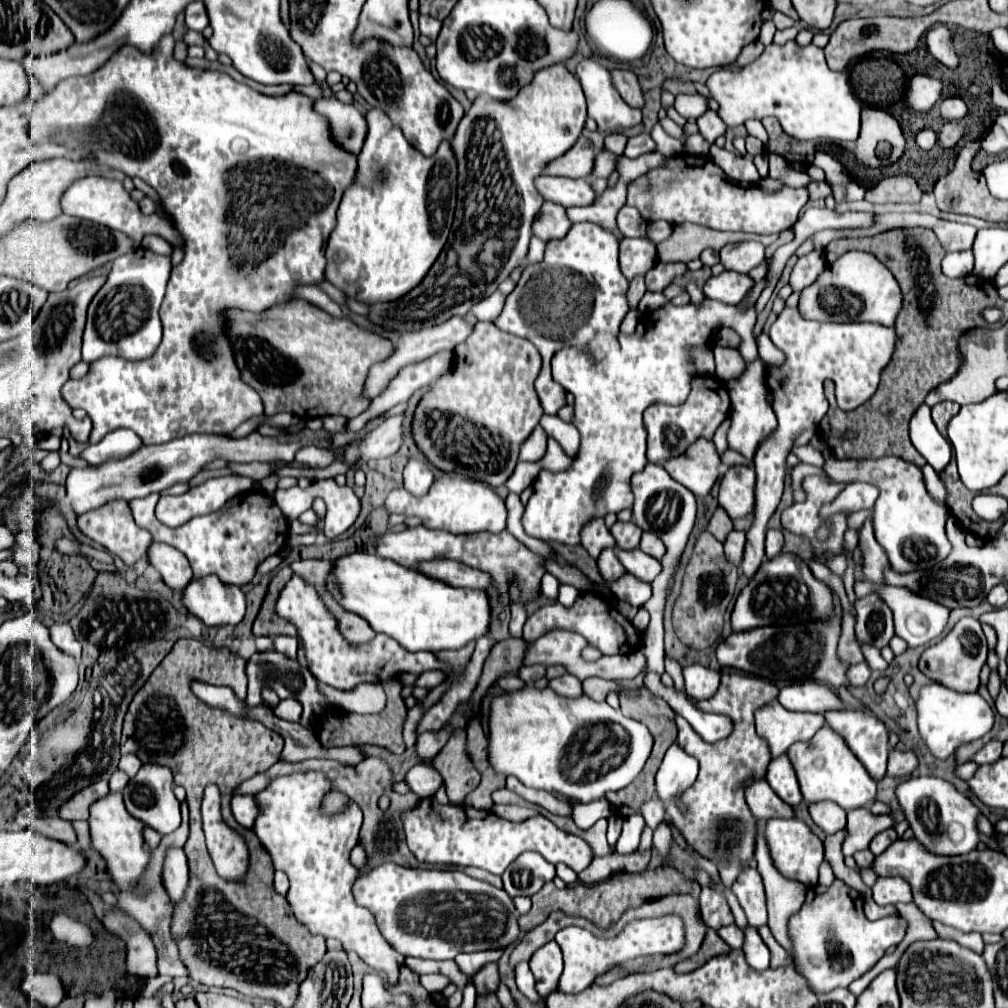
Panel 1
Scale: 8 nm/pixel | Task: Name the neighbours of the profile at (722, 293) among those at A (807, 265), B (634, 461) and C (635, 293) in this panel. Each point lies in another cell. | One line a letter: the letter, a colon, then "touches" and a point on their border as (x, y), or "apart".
A: apart
B: touches (722, 302)
C: apart

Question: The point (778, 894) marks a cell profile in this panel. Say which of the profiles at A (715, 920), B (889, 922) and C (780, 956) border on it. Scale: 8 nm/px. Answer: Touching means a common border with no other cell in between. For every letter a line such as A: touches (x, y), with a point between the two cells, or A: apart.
A: apart
B: touches (788, 929)
C: touches (779, 943)

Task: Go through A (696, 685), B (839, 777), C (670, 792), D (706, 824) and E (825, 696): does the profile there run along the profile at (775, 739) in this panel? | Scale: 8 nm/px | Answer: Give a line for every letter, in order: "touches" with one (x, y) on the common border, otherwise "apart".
A: apart
B: touches (806, 741)
C: apart
D: touches (756, 729)
E: touches (797, 711)

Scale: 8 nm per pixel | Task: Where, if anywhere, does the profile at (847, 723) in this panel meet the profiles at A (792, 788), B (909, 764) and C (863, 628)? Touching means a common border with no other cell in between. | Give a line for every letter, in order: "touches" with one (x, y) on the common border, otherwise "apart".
A: apart
B: touches (886, 761)
C: apart

